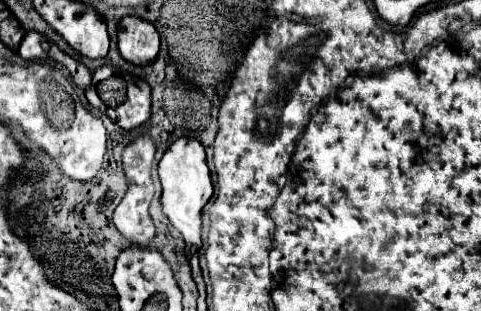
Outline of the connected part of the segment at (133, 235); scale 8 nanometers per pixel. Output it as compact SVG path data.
M141 135L135 141L131 141L129 145L125 145L123 157L121 157L129 189L113 213L113 223L125 239L129 239L131 243L137 243L137 245L149 245L151 239L155 237L155 225L149 217L149 203L153 199L153 193L155 193L155 187L151 181L153 157L155 157L155 141L149 135Z

